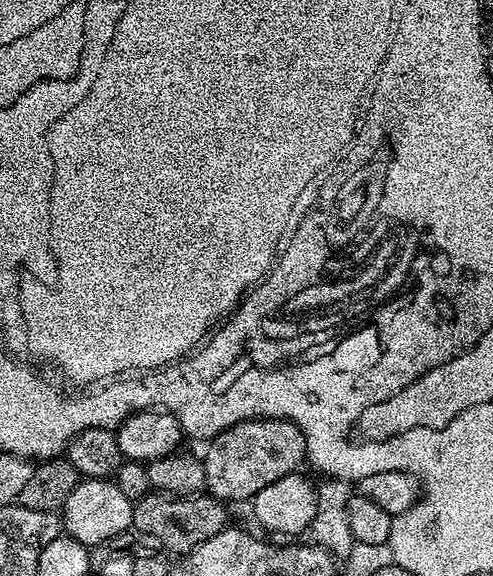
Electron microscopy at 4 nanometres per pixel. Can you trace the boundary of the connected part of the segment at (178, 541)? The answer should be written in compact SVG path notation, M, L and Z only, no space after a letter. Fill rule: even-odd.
M161 492L146 493L144 498L138 498L133 503L132 529L154 538L162 551L170 555L184 556L197 545L222 529L221 517L225 514L225 506L206 496L166 496ZM173 553L173 554L172 554Z

